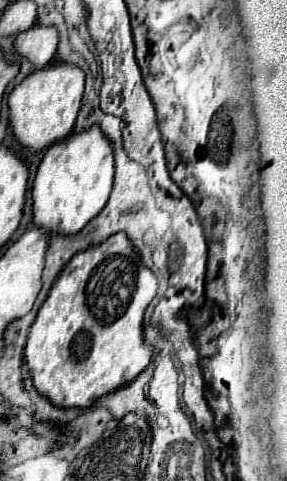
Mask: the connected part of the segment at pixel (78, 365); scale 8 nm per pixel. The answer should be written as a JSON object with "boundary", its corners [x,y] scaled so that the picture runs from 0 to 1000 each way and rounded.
{"boundary":[[[429,482],[331,516],[268,524],[192,578],[94,699],[87,753],[129,815],[213,848],[317,848],[352,823],[470,790],[533,740],[533,719],[505,711],[498,694],[498,653],[547,615],[547,599],[540,570],[498,553],[484,524]]]}

